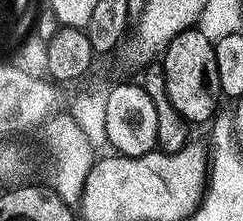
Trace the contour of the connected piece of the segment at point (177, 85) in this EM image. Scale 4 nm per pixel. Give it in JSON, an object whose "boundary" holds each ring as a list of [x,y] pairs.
{"boundary":[[[198,27],[177,34],[163,50],[161,64],[165,75],[165,91],[169,91],[169,103],[177,107],[179,114],[188,123],[210,122],[220,112],[219,101],[223,92],[221,78],[217,76],[215,43],[207,39]]]}

